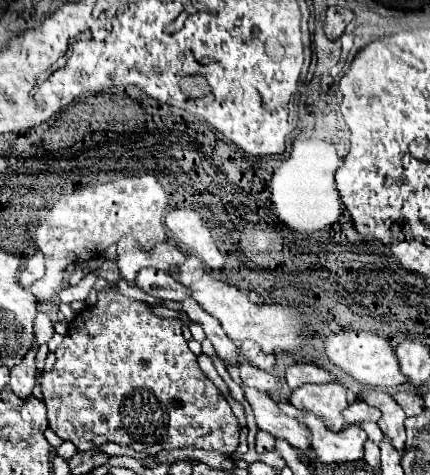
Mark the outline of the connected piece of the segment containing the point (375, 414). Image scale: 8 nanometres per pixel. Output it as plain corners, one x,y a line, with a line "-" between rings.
353,400
353,402
345,408
343,416
345,416
345,422
347,422
347,424
359,424
359,422
363,422
363,420
373,420
373,422
377,422
377,420
381,418
381,412
379,412
377,408
371,408
371,406
365,404
363,400

